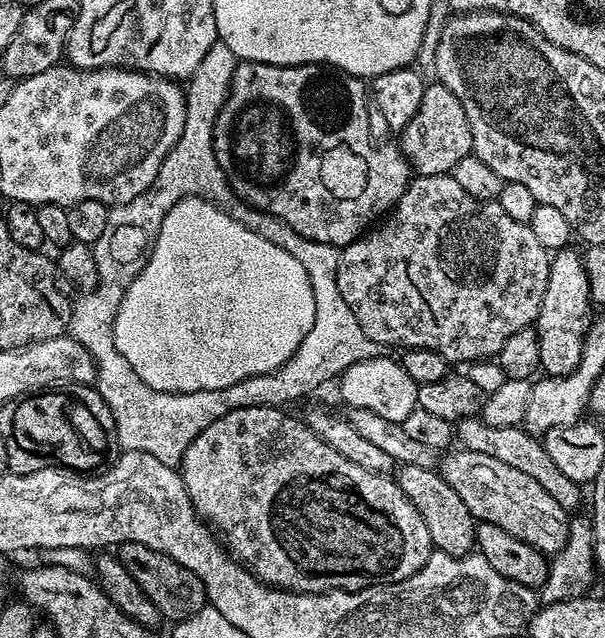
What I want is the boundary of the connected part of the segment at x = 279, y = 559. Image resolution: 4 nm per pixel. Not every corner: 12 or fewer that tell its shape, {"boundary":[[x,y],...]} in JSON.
{"boundary":[[245,406],[184,453],[196,512],[291,592],[431,558],[399,484]]}

